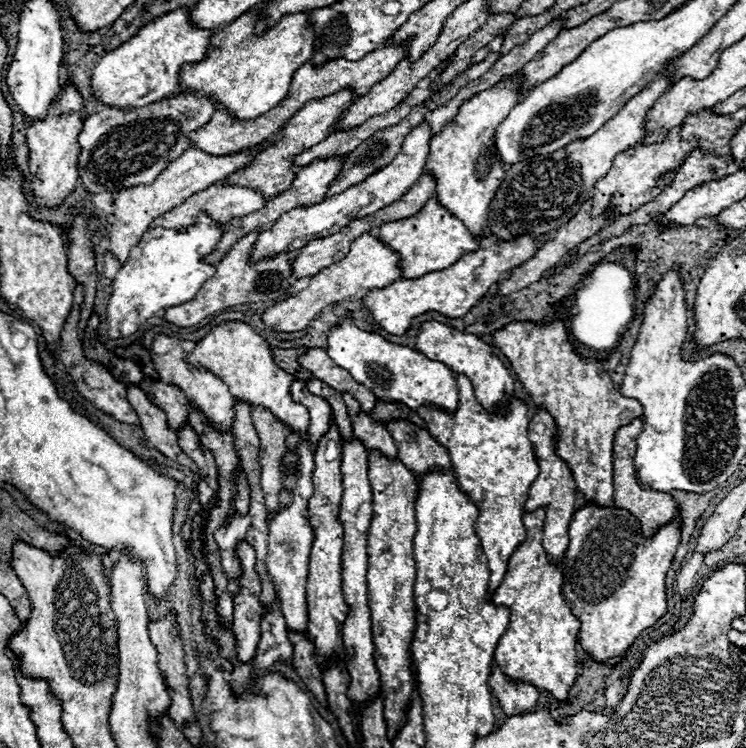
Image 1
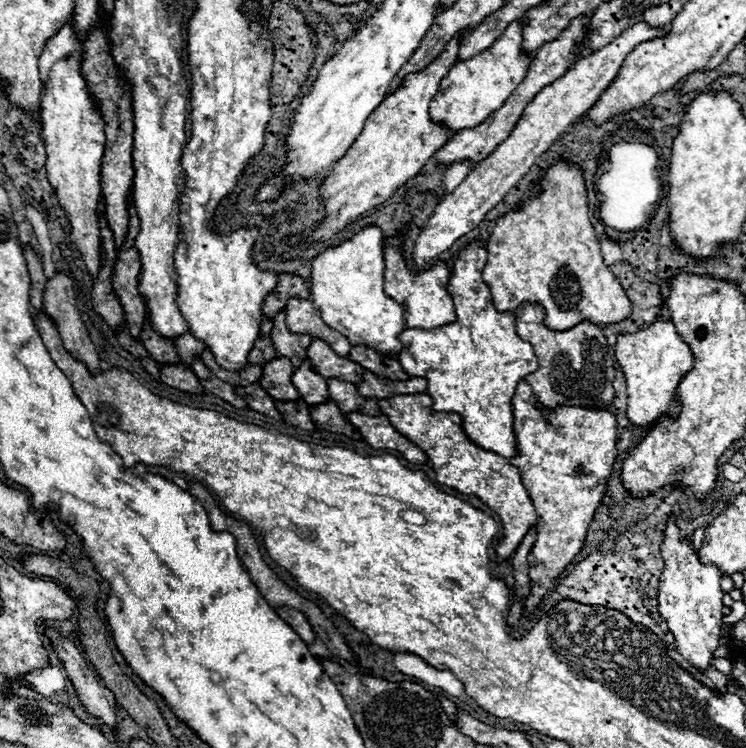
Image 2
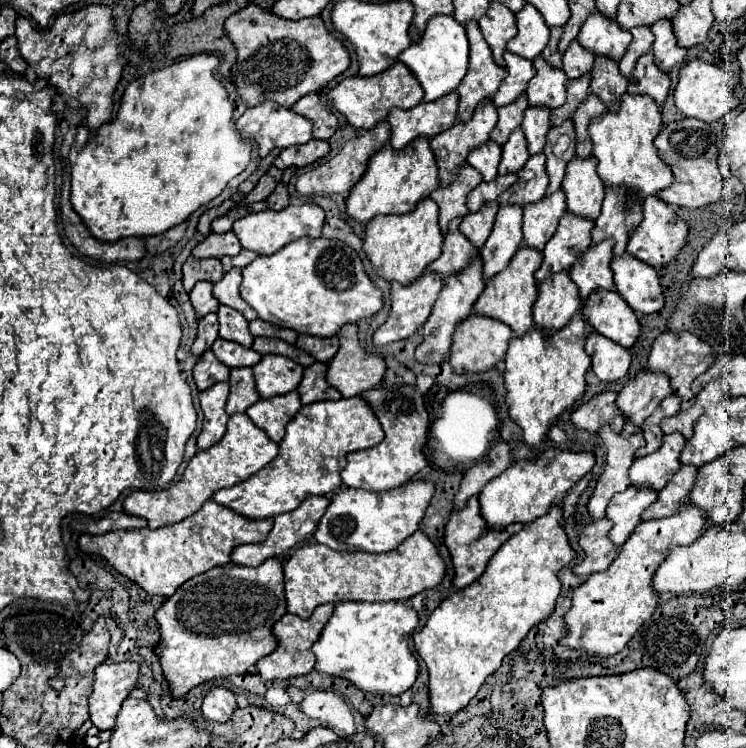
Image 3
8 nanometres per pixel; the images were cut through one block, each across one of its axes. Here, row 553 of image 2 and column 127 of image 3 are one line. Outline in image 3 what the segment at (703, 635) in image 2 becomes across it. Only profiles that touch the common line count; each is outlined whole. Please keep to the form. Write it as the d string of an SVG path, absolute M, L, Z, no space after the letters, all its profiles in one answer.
M106 660L96 668L94 690L90 694L90 720L98 730L112 730L124 698L138 680L136 662Z

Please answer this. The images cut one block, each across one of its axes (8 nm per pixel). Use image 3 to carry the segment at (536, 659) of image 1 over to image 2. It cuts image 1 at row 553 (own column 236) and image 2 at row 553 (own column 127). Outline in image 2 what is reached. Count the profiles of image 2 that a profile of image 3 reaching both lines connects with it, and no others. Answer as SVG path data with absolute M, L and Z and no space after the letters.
M526 380L518 382L512 408L516 456L510 458L510 464L520 468L524 486L538 512L538 534L528 558L530 594L524 600L524 612L530 612L540 604L552 582L572 562L584 544L588 524L592 522L610 476L610 464L606 468L606 458L610 460L612 454L616 460L618 456L618 432L616 418L608 410L588 406L542 406Z

